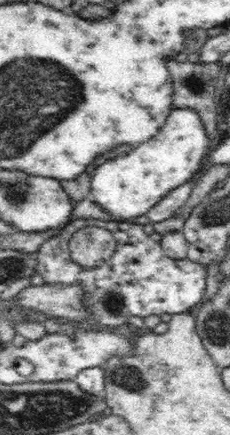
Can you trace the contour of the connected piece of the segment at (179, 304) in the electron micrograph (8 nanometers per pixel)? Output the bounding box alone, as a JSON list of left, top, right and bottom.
[35,219,206,327]

